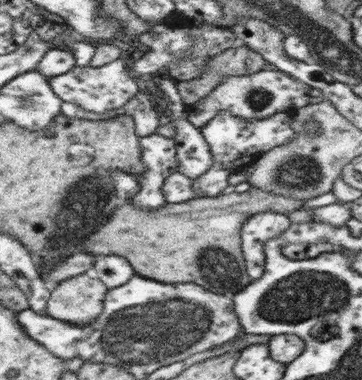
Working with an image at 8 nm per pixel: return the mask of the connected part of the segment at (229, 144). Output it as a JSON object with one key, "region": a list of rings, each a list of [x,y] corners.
{"region":[[[218,112],[200,126],[200,134],[208,145],[211,154],[211,164],[204,173],[192,179],[191,188],[195,197],[213,197],[228,191],[227,176],[248,166],[261,153],[268,152],[271,148],[283,145],[285,141],[296,138],[296,131],[291,127],[293,115],[291,112],[277,112],[263,120],[243,122],[237,116],[230,116],[227,112]]]}

